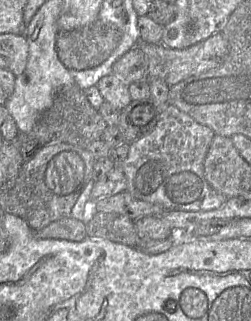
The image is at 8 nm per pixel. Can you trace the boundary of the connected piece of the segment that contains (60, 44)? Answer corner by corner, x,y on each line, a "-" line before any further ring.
97,19
74,30
59,31
56,50
67,69
88,70
106,61
121,38
121,31
115,25

